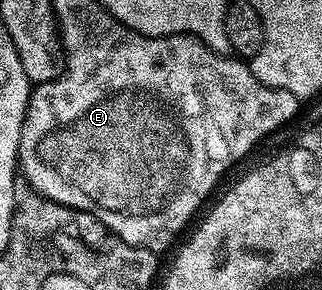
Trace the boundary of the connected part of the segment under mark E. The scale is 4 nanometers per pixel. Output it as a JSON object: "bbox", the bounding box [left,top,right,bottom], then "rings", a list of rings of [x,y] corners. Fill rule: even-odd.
{"bbox":[17,18,299,243],"rings":[[[81,18],[71,20],[63,20],[59,23],[60,49],[63,51],[63,69],[61,74],[50,82],[39,82],[32,87],[29,95],[29,106],[25,109],[25,123],[21,129],[21,139],[19,140],[19,152],[17,153],[17,161],[19,163],[20,173],[25,174],[24,181],[36,191],[37,194],[43,195],[45,198],[55,200],[64,206],[70,206],[76,210],[85,210],[88,214],[94,214],[100,222],[108,227],[113,234],[117,234],[125,243],[129,238],[161,238],[161,230],[157,230],[157,226],[169,226],[169,222],[181,222],[181,218],[185,218],[185,214],[190,214],[193,218],[203,208],[202,204],[197,202],[197,198],[208,201],[212,195],[211,192],[221,178],[221,174],[225,173],[229,166],[233,166],[256,142],[261,142],[268,136],[272,130],[280,128],[284,122],[289,122],[297,114],[297,106],[299,99],[291,92],[287,92],[283,88],[263,88],[260,82],[257,86],[249,86],[249,80],[243,80],[243,68],[246,63],[244,61],[233,66],[199,66],[197,62],[193,62],[193,35],[192,34],[169,34],[165,38],[145,37],[145,46],[147,46],[147,54],[149,54],[149,64],[147,66],[139,66],[139,60],[131,60],[133,64],[129,64],[129,60],[125,60],[125,54],[121,54],[119,60],[111,60],[109,58],[109,50],[107,44],[103,48],[101,42],[95,42],[95,38],[91,38],[91,34],[87,34],[85,24],[81,22]],[[221,94],[257,94],[257,98],[221,98]],[[161,102],[165,102],[165,106],[173,106],[173,110],[177,110],[177,114],[181,114],[181,118],[185,118],[185,122],[165,122],[165,130],[169,130],[169,126],[173,126],[173,130],[169,130],[169,134],[189,134],[189,146],[193,146],[193,158],[129,158],[129,126],[161,126]],[[101,210],[121,210],[121,214],[101,214]]]}

